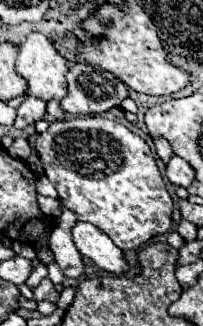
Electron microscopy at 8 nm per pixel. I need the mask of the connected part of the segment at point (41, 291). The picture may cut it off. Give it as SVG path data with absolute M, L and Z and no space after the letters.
M44 278L44 280L34 288L34 300L36 300L36 302L40 302L40 300L56 302L58 296L60 296L60 294L54 290L54 284L52 284L48 278Z

